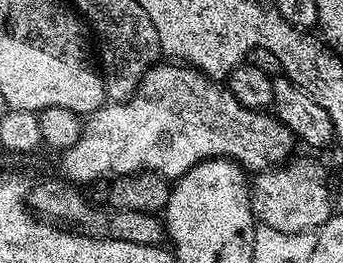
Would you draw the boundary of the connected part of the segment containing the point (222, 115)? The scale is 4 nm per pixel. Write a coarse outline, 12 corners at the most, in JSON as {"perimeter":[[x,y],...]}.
{"perimeter":[[157,62],[128,99],[84,120],[63,179],[201,160],[252,174],[293,155],[293,134],[223,83]]}

